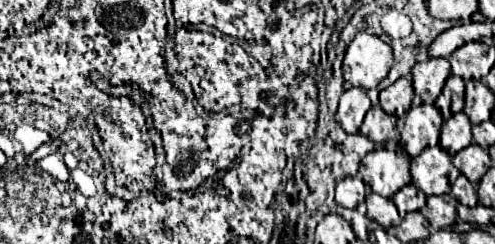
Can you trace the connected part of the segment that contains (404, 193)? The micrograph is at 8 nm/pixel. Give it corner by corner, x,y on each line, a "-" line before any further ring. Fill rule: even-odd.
405,185
405,189
399,189
395,195
393,195
393,203
397,205
399,209
399,215
405,217
407,213
411,211
419,211
425,207
425,193
421,193
415,185

